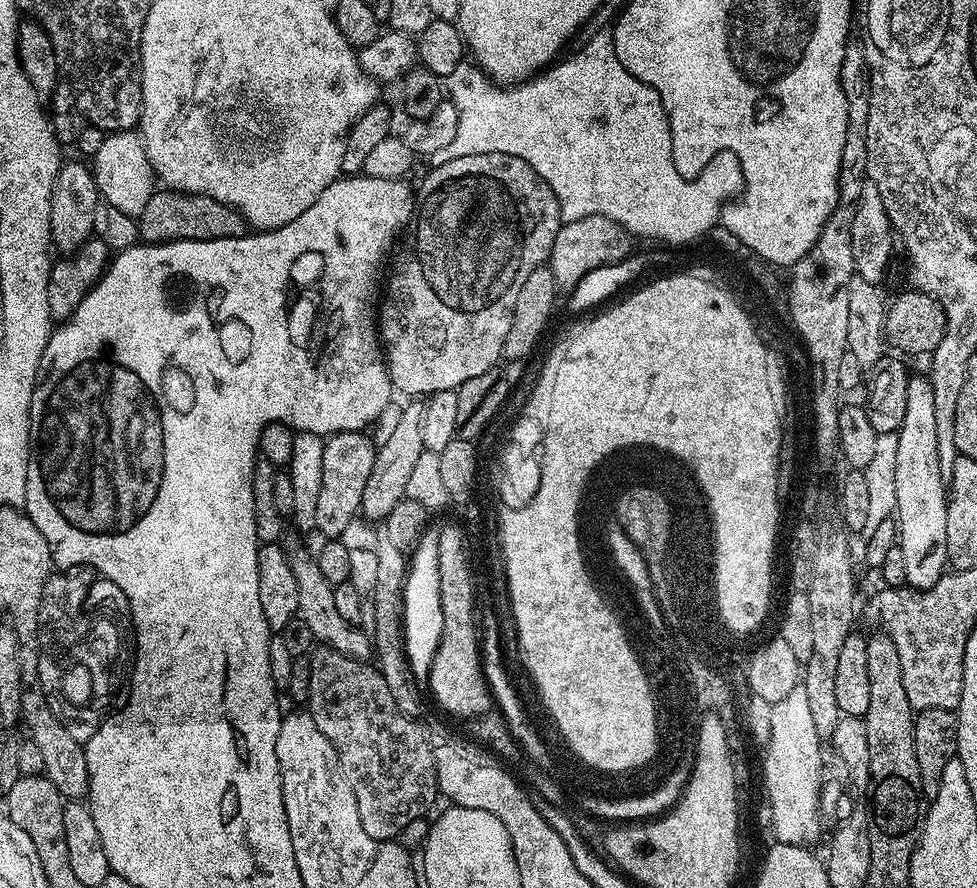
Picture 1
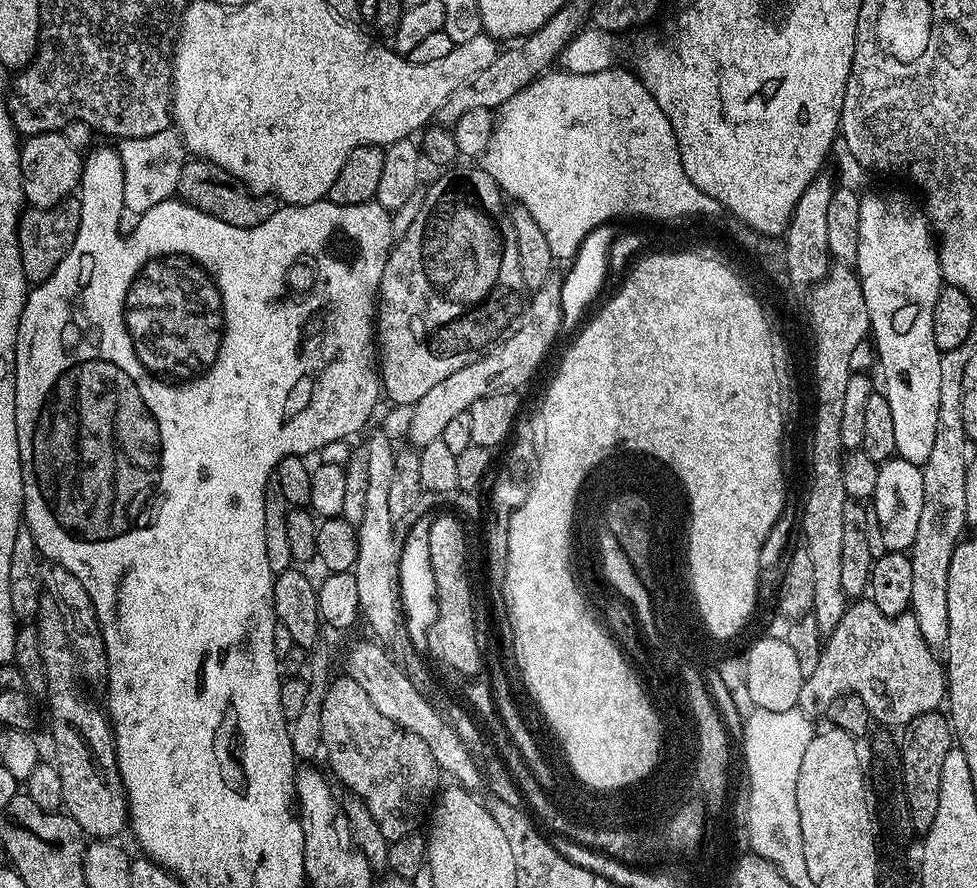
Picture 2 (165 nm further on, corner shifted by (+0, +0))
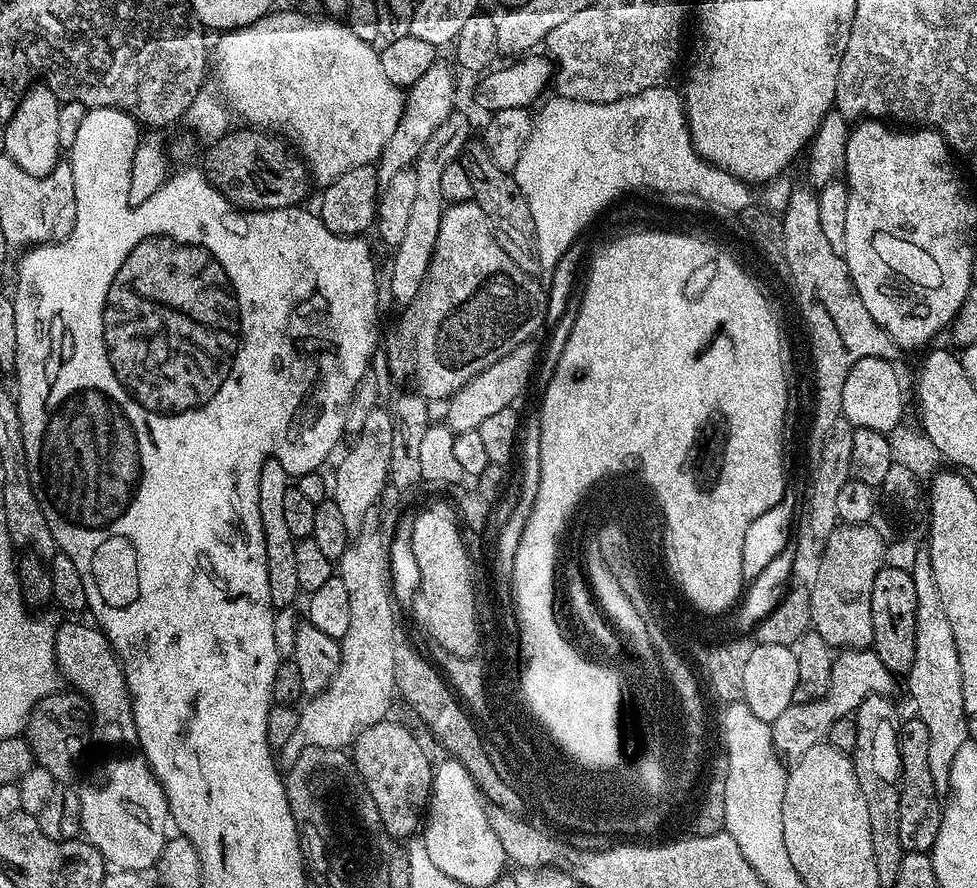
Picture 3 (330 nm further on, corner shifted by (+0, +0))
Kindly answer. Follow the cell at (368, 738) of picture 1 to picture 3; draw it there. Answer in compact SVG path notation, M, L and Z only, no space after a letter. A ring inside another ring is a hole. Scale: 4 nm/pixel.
M385 718L356 735L350 745L350 755L366 790L370 790L370 798L374 798L374 806L378 806L382 826L389 836L401 842L415 837L421 831L428 801L432 799L434 771L433 761L428 761L415 734L395 724L392 718Z

